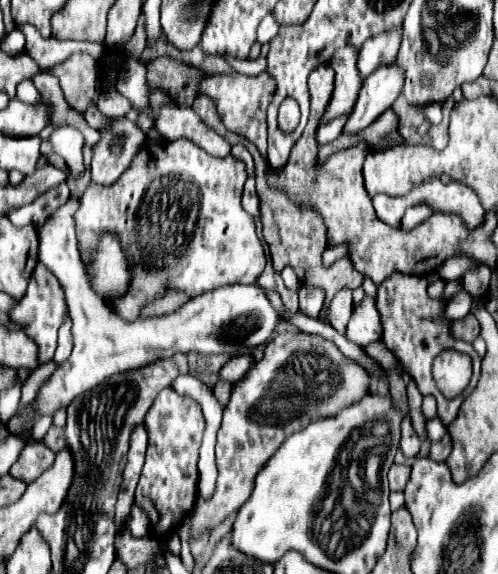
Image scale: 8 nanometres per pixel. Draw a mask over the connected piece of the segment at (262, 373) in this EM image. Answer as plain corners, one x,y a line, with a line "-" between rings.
286,331
286,333
276,335
264,347
264,357
256,361
254,367
246,371
244,377
232,383
232,395
230,395
228,407
224,407
224,417
222,417
222,425
218,431
218,443
216,443
216,463
218,463
218,473
220,473
218,483
216,483
216,493
210,501
196,503
196,509
192,511
192,517
190,517
190,541
200,537
206,531
212,531
216,525
222,523
222,519
238,511
238,507
252,493
256,473
276,453
276,449
282,445
286,437
304,429
310,421
336,415
340,409
350,407
352,403
366,397
368,391
370,391
370,373
360,363
344,357
332,341
320,335
310,335
302,331
298,333

